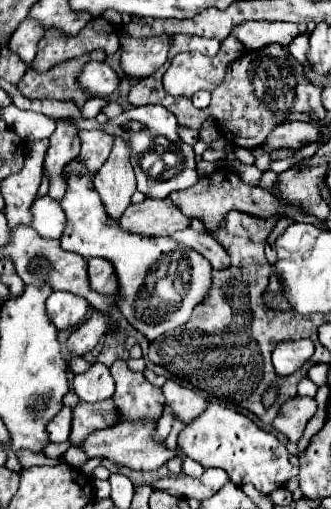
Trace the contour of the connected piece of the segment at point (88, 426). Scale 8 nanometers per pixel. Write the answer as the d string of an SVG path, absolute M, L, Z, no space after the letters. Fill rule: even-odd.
M101 400L95 404L79 402L73 408L73 424L71 424L69 442L79 446L87 434L91 434L93 430L109 428L115 422L117 422L117 414L111 400Z

